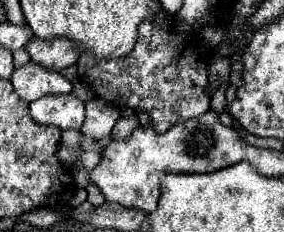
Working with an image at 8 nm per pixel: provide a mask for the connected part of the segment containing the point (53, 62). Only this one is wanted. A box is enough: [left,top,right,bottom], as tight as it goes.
[26,36,80,72]

